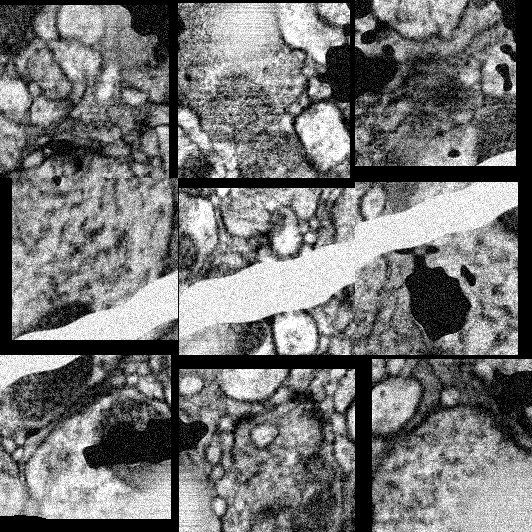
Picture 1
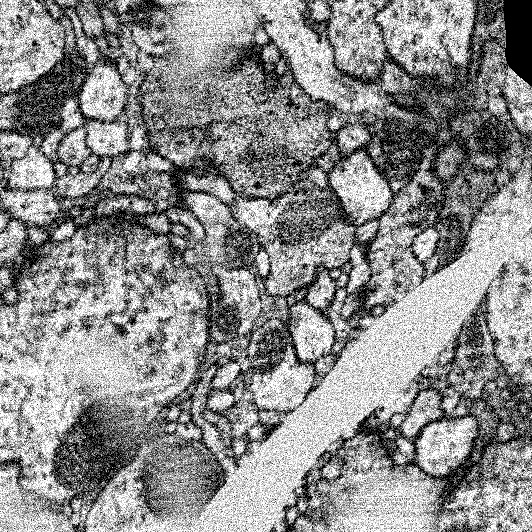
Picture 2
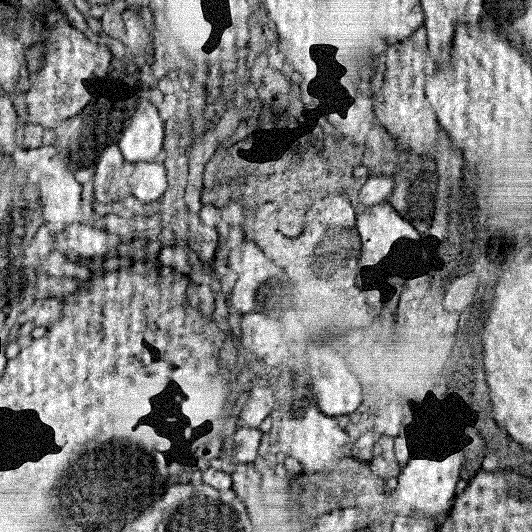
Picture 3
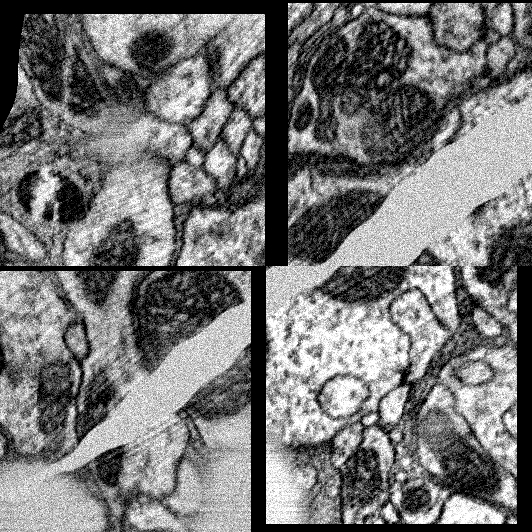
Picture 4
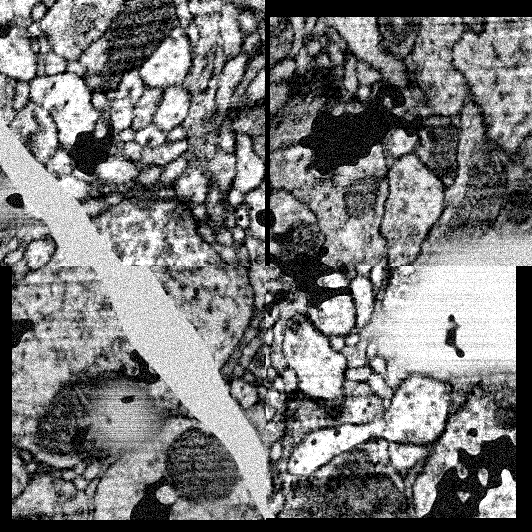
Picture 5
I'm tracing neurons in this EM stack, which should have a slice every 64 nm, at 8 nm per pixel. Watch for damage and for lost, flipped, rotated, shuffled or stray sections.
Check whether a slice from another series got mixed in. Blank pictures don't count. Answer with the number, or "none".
4

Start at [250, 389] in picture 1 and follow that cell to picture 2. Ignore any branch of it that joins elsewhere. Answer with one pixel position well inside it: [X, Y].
[278, 381]

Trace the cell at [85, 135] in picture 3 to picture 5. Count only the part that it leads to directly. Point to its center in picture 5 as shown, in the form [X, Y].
[146, 19]

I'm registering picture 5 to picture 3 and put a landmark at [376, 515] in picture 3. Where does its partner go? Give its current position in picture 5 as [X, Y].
[371, 433]

